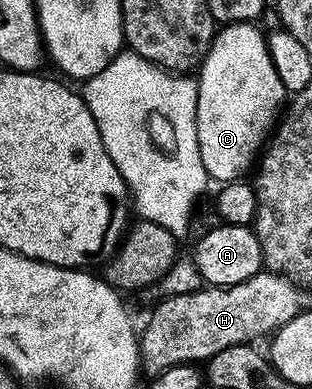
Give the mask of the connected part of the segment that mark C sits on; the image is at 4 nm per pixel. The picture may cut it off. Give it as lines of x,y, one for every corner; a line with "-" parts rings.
229,22
212,38
211,47
201,61
196,75
199,91
196,104
196,126
198,127
199,154
211,180
227,183
237,180
244,171
253,166
259,149
269,136
277,118
276,107
286,97
286,90
268,51
267,38
253,22

